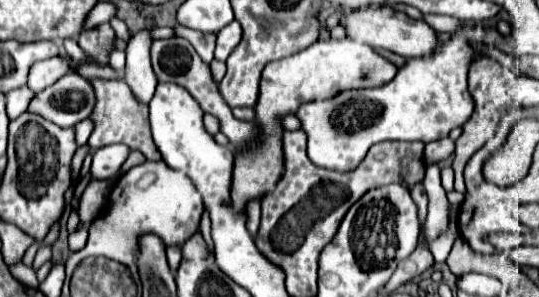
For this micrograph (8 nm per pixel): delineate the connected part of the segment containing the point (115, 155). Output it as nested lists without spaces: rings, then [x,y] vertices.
[[[106,145],[102,149],[94,151],[94,159],[92,159],[92,177],[96,179],[110,179],[118,173],[120,165],[126,161],[128,157],[128,147],[122,145]]]

